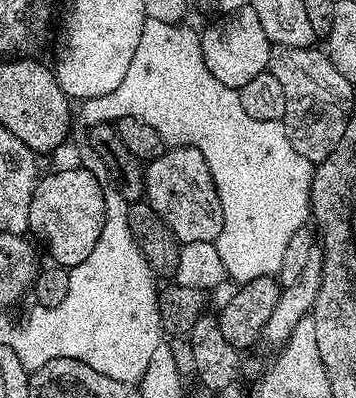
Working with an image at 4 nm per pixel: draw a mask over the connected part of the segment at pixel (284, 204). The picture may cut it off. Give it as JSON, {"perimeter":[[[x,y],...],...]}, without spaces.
{"perimeter":[[[147,18],[145,22],[142,36],[139,39],[137,36],[130,52],[130,64],[128,73],[124,73],[124,81],[120,81],[112,93],[104,93],[104,97],[85,100],[81,104],[83,121],[86,125],[93,125],[128,118],[143,119],[152,125],[152,129],[156,129],[156,133],[160,133],[166,144],[200,149],[208,161],[208,169],[222,202],[224,225],[216,242],[227,276],[235,279],[238,285],[256,277],[277,276],[288,241],[292,241],[292,235],[307,226],[311,218],[310,186],[314,180],[315,164],[292,149],[285,126],[280,125],[279,121],[256,121],[256,117],[248,117],[235,88],[212,77],[204,61],[202,41],[197,30],[194,32],[187,25],[152,18]]]}

